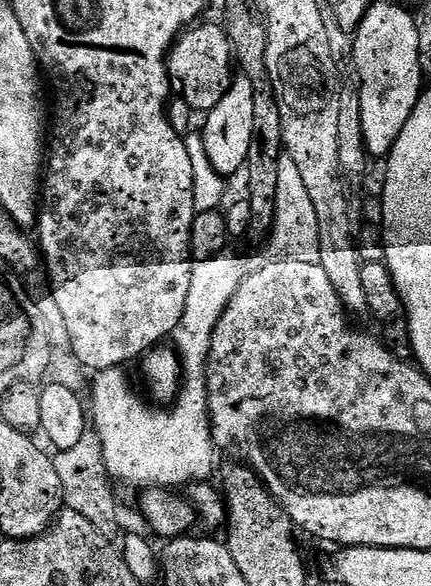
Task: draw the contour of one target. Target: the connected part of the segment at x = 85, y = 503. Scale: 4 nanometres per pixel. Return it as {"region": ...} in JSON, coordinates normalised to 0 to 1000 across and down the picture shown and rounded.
{"region":[[[218,734],[197,735],[174,761],[146,766],[123,785],[144,821],[151,865],[206,884],[232,908],[262,911],[274,901],[274,860],[262,833],[267,828],[244,792],[239,751],[230,739]]]}

